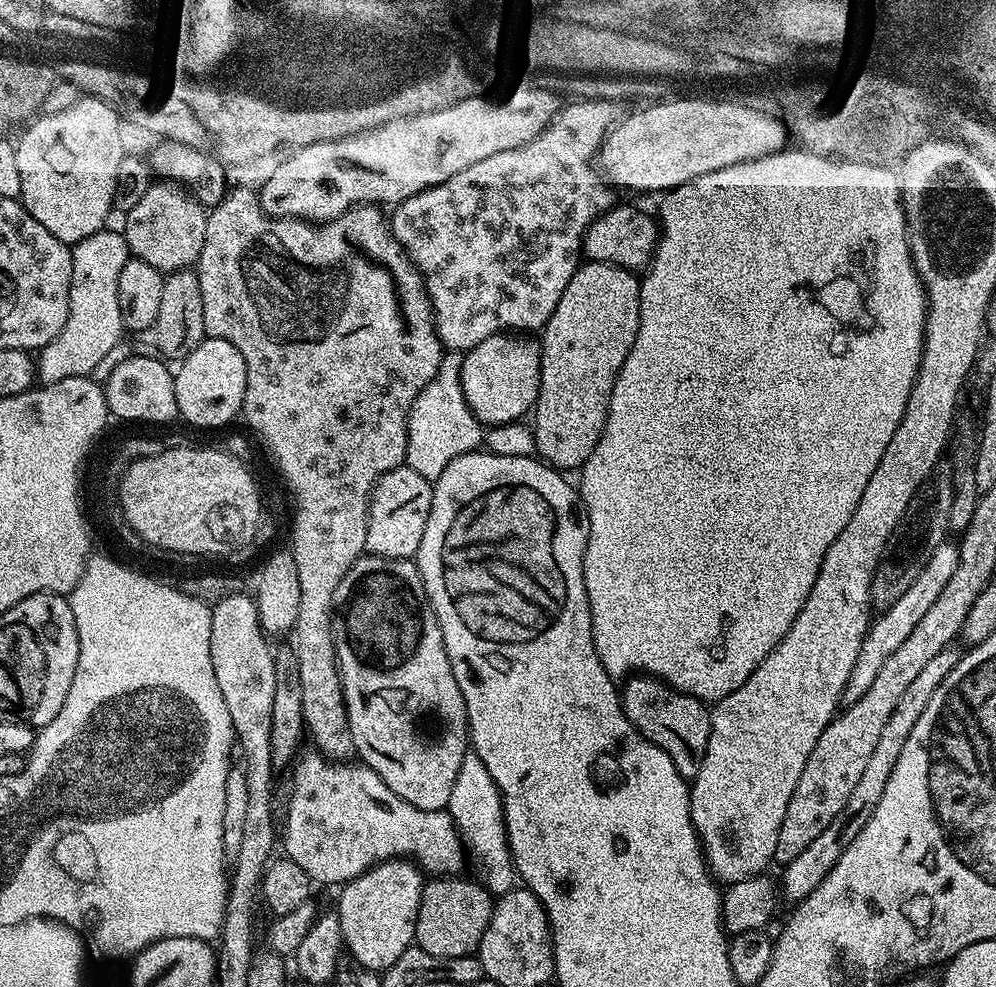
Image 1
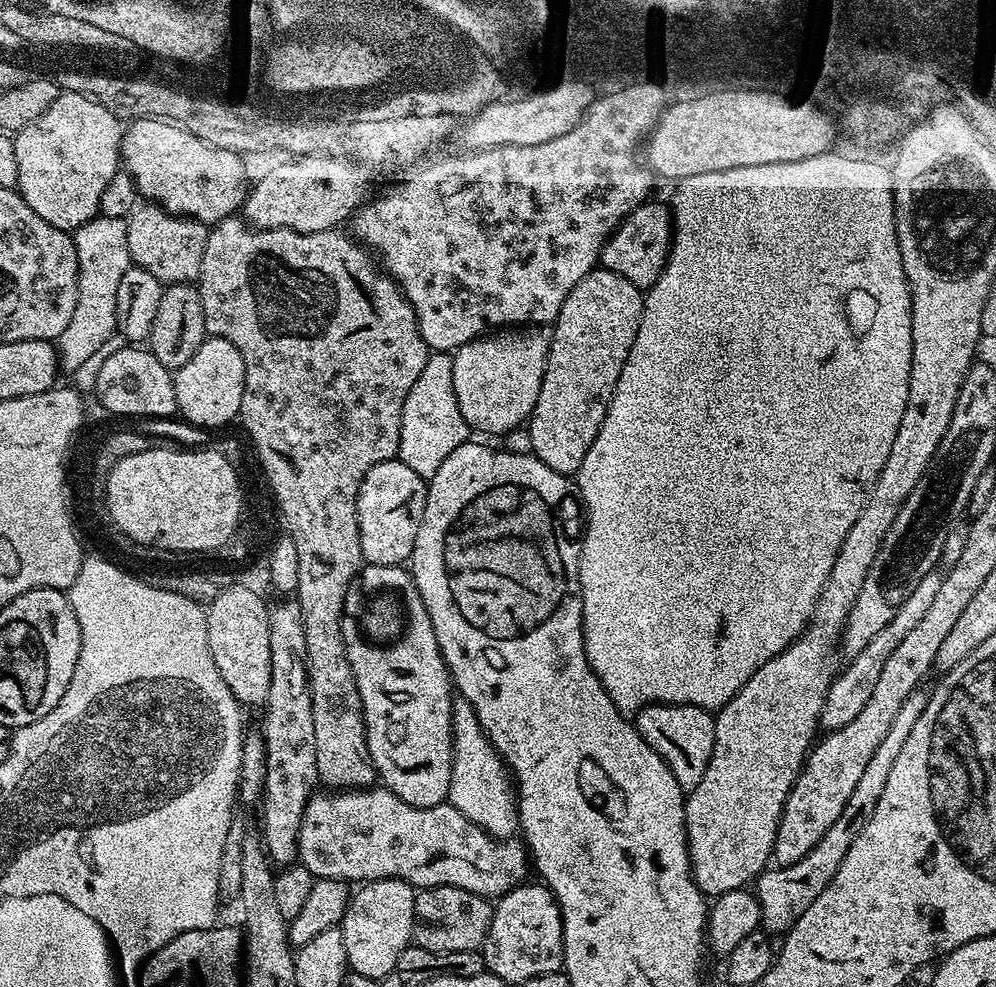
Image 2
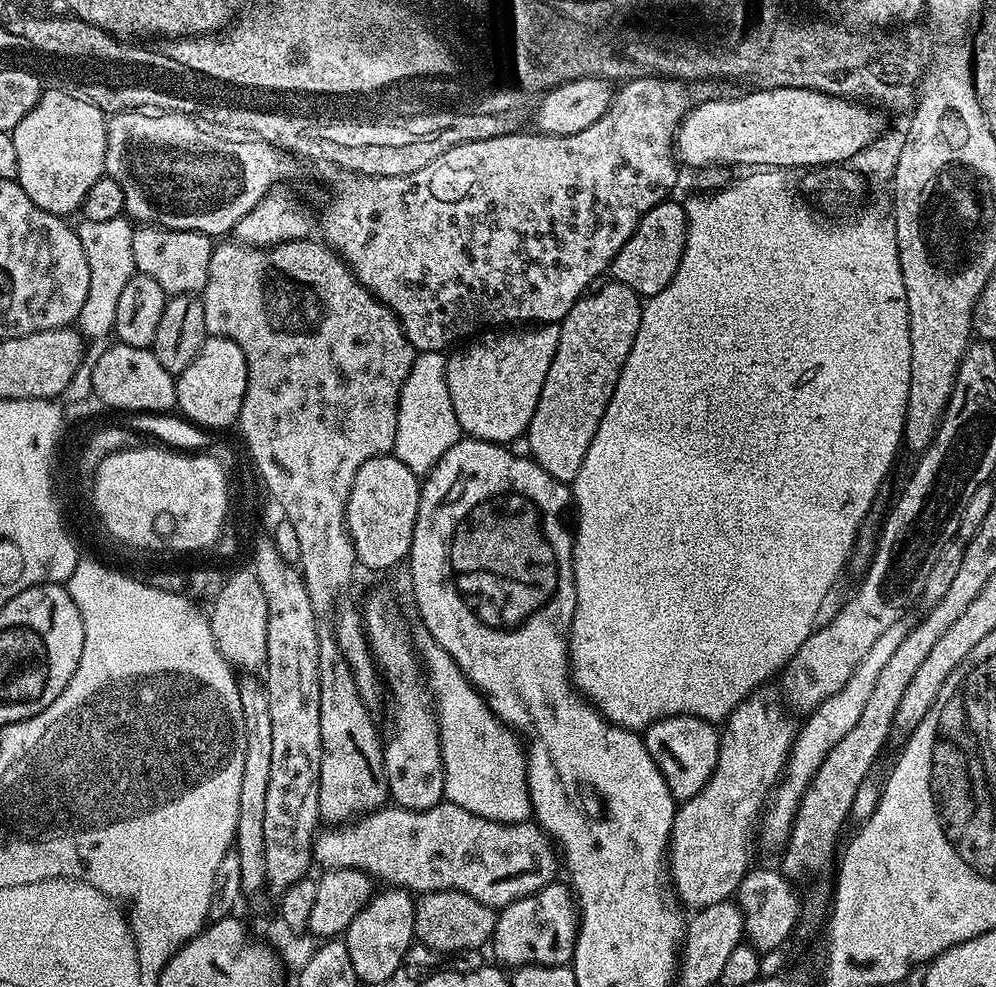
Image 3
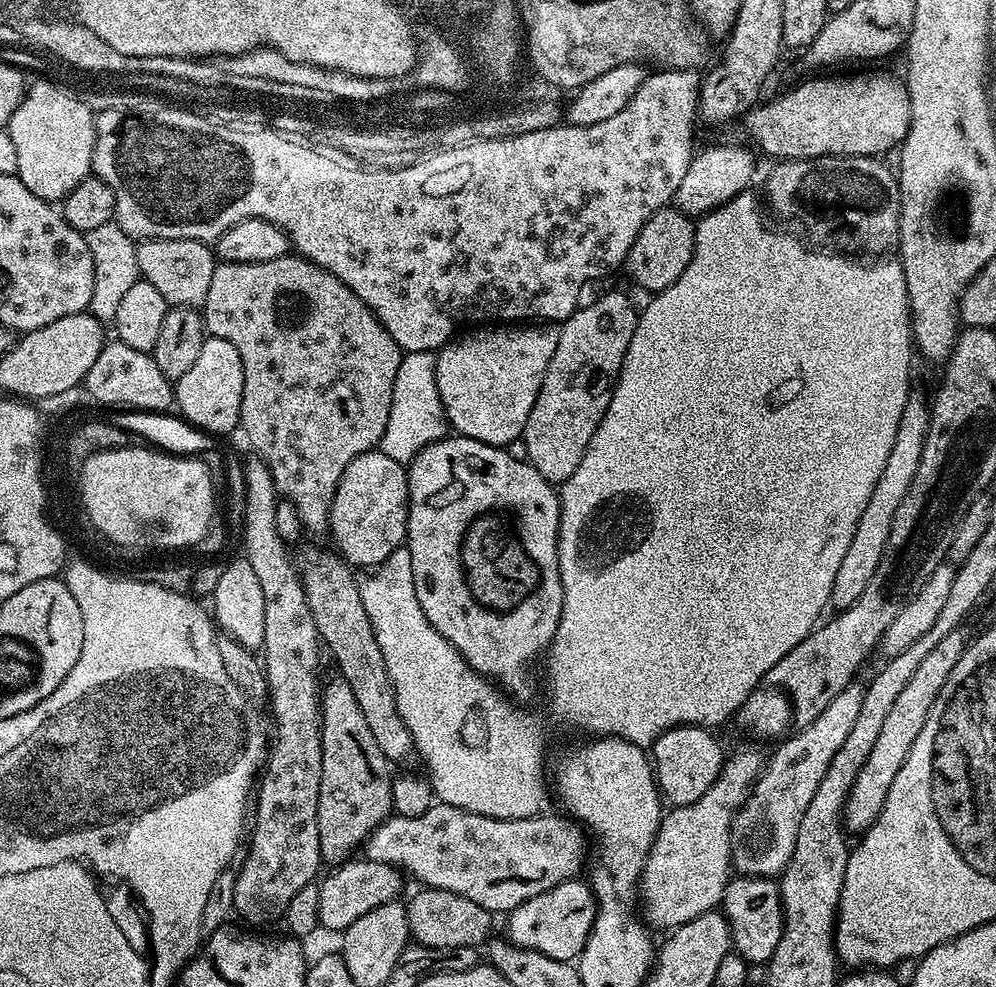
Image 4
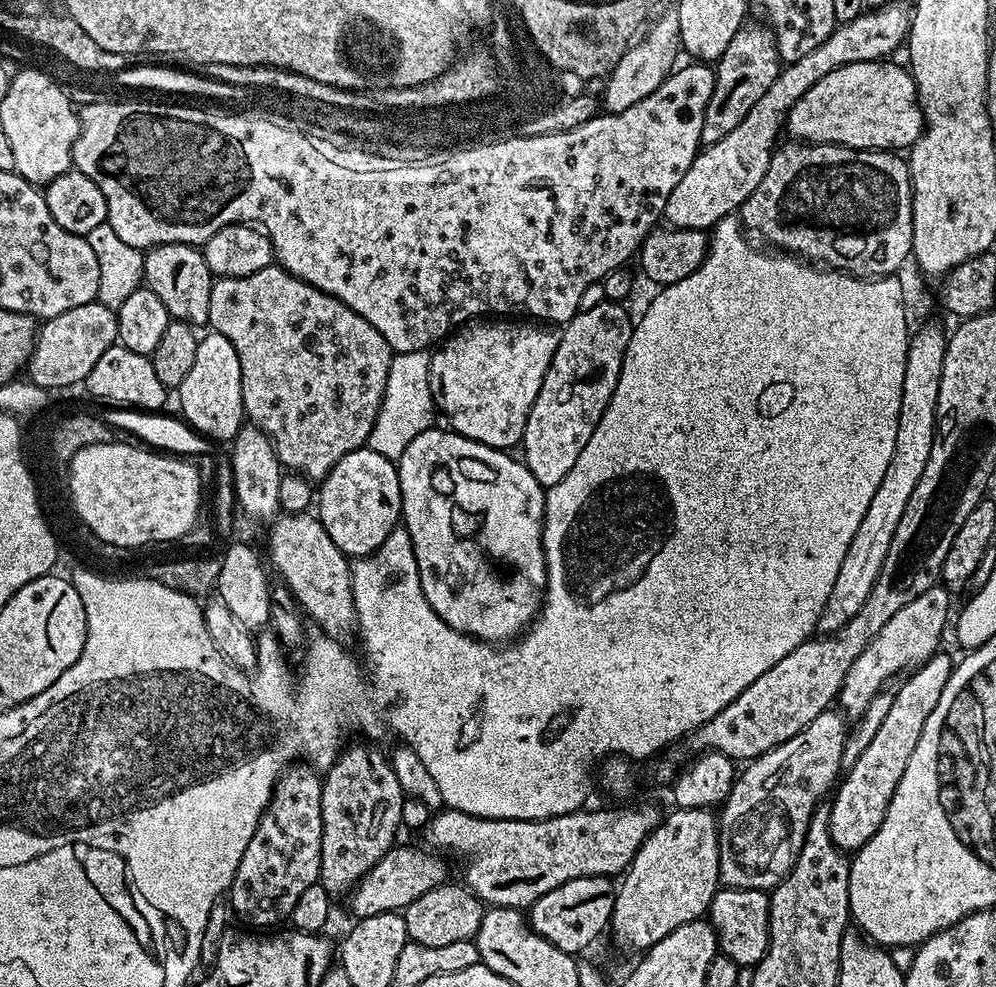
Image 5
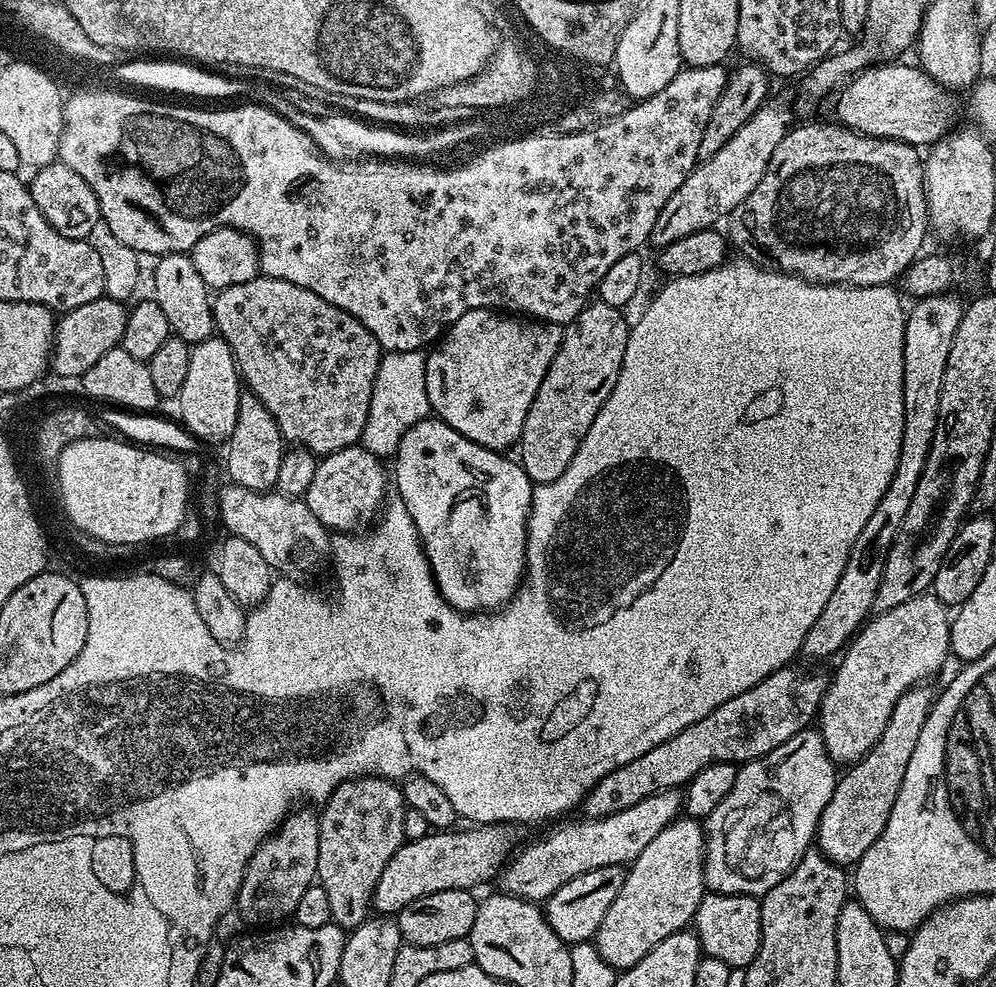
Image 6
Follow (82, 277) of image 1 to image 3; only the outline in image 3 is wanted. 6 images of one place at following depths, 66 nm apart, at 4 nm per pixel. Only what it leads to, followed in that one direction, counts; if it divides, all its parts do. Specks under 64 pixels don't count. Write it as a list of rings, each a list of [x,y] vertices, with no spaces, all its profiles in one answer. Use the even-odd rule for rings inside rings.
[[[127,215],[109,218],[106,222],[81,219],[79,223],[76,233],[82,242],[82,250],[86,250],[86,263],[90,266],[90,291],[80,311],[78,328],[89,341],[100,342],[96,340],[113,335],[118,318],[118,297],[122,295],[126,282],[130,282],[130,278],[137,273],[134,262],[134,224]]]

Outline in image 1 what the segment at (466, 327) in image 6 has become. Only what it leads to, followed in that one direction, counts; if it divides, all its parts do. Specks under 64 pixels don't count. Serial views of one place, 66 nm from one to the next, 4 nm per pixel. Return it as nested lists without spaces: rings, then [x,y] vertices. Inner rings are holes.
[[[497,334],[486,338],[482,342],[478,342],[478,346],[469,348],[467,352],[464,353],[464,361],[462,362],[462,394],[466,394],[466,402],[470,406],[470,410],[473,414],[480,420],[481,425],[484,426],[495,426],[502,424],[510,424],[513,422],[520,422],[525,419],[524,415],[531,413],[536,407],[536,399],[538,398],[538,390],[540,389],[540,345],[535,339],[531,340],[531,335],[520,334],[520,336],[515,340],[515,335],[512,334]]]

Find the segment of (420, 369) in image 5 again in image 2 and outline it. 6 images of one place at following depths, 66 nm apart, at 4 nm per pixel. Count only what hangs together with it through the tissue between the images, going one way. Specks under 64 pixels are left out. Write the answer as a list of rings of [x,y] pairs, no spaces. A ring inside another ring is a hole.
[[[432,352],[426,362],[422,374],[418,374],[418,382],[410,386],[410,394],[406,394],[406,402],[402,406],[402,434],[398,458],[414,474],[418,474],[426,482],[433,474],[458,450],[458,446],[469,443],[470,429],[466,418],[462,418],[462,410],[458,410],[458,398],[454,398],[454,362],[451,352]]]

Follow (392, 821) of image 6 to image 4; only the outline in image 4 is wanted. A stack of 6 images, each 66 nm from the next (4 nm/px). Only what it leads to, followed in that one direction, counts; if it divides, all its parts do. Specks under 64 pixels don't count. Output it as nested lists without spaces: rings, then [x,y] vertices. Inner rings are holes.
[[[336,678],[332,685],[327,685],[326,691],[322,696],[322,705],[320,707],[320,745],[322,746],[322,786],[318,790],[318,838],[320,839],[320,858],[325,865],[339,866],[353,855],[352,852],[356,847],[363,845],[371,836],[372,831],[377,828],[383,820],[393,815],[392,811],[392,781],[394,779],[393,765],[382,754],[382,750],[378,750],[378,742],[374,742],[374,734],[370,734],[370,730],[366,726],[366,714],[362,714],[362,710],[358,706],[358,702],[354,698],[354,690],[350,690],[350,686],[343,678]]]

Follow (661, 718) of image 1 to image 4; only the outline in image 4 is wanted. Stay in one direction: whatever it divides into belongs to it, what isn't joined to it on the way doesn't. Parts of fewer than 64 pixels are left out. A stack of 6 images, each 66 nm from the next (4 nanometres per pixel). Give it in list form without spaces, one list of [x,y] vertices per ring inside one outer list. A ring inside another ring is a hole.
[[[682,724],[679,728],[666,730],[650,745],[657,785],[672,808],[698,802],[698,798],[714,786],[726,759],[726,751],[716,741],[716,735],[715,731],[701,728],[699,724]]]

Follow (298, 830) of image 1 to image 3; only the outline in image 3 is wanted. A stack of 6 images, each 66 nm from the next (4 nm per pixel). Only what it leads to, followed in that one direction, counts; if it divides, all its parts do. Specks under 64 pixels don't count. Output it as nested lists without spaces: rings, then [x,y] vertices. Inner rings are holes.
[[[447,802],[435,804],[425,812],[385,806],[359,817],[355,822],[325,827],[312,842],[312,859],[317,865],[321,864],[321,869],[353,868],[365,872],[373,881],[385,880],[385,885],[402,888],[413,894],[455,888],[457,892],[470,894],[470,898],[478,898],[478,902],[497,910],[518,898],[542,890],[557,879],[556,868],[558,872],[557,849],[539,824],[499,824]]]

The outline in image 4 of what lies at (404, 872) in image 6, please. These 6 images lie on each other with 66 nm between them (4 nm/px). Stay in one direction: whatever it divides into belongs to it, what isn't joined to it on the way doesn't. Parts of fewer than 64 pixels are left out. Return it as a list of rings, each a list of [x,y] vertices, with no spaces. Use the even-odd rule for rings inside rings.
[[[350,858],[343,864],[333,867],[332,872],[325,880],[319,881],[320,893],[318,894],[318,918],[320,928],[343,933],[344,929],[350,927],[362,914],[370,914],[374,906],[382,906],[386,902],[397,899],[404,888],[405,877],[399,868],[393,864],[374,862],[367,858]]]

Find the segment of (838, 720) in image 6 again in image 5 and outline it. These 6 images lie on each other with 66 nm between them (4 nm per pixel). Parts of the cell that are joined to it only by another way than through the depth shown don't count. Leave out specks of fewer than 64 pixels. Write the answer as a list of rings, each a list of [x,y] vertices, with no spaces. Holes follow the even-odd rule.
[[[934,586],[918,594],[914,602],[906,602],[906,606],[902,606],[902,610],[898,610],[898,614],[894,614],[894,618],[890,618],[890,622],[886,622],[878,634],[874,634],[870,646],[866,646],[866,650],[854,658],[854,666],[850,666],[846,682],[842,682],[838,708],[845,717],[860,717],[866,706],[870,706],[870,698],[885,688],[891,676],[899,677],[911,669],[919,668],[934,653],[941,651],[940,639],[944,636],[944,627],[950,624],[948,596],[949,589],[943,586]]]

